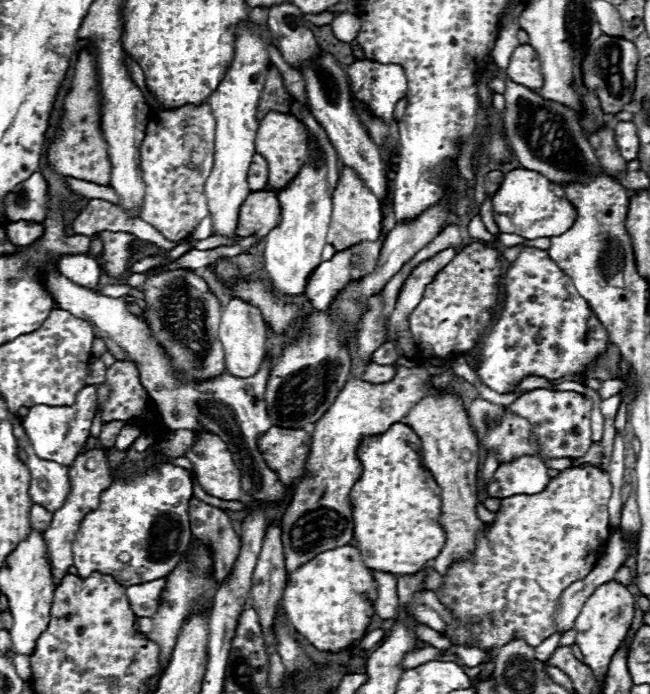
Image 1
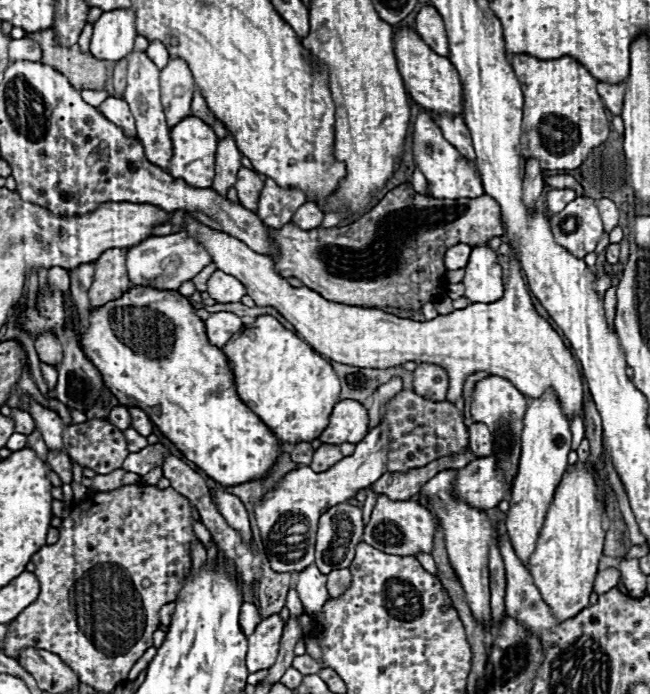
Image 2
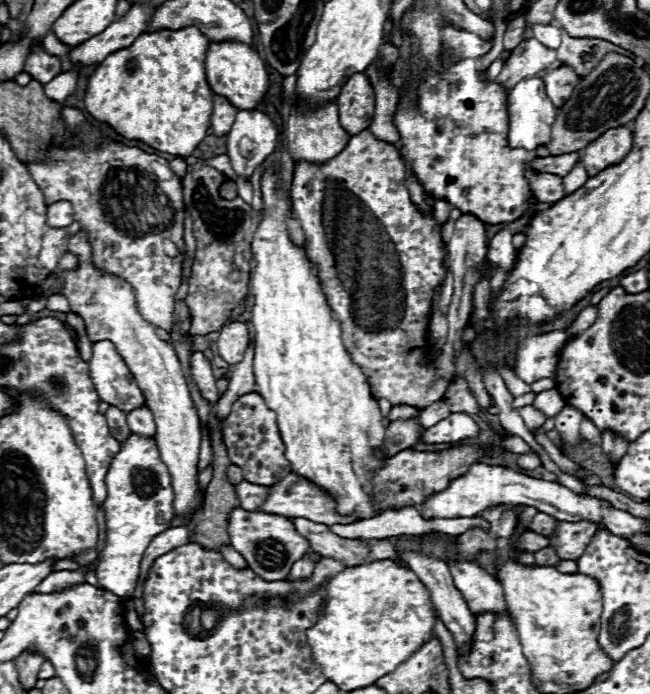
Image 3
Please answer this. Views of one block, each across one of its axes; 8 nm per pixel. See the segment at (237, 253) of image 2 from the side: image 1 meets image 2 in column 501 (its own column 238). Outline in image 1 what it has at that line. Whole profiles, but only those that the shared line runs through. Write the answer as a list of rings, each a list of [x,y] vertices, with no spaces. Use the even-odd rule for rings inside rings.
[[[232,298],[220,316],[220,342],[224,348],[224,364],[226,372],[248,378],[260,370],[266,346],[266,324],[260,310],[252,304],[246,304],[240,298]]]

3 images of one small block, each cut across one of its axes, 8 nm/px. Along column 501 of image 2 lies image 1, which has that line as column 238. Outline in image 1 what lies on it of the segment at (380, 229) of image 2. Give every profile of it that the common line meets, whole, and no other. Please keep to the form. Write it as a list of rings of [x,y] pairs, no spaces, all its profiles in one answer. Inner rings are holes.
[[[250,192],[238,210],[236,236],[264,238],[280,220],[276,192]]]

